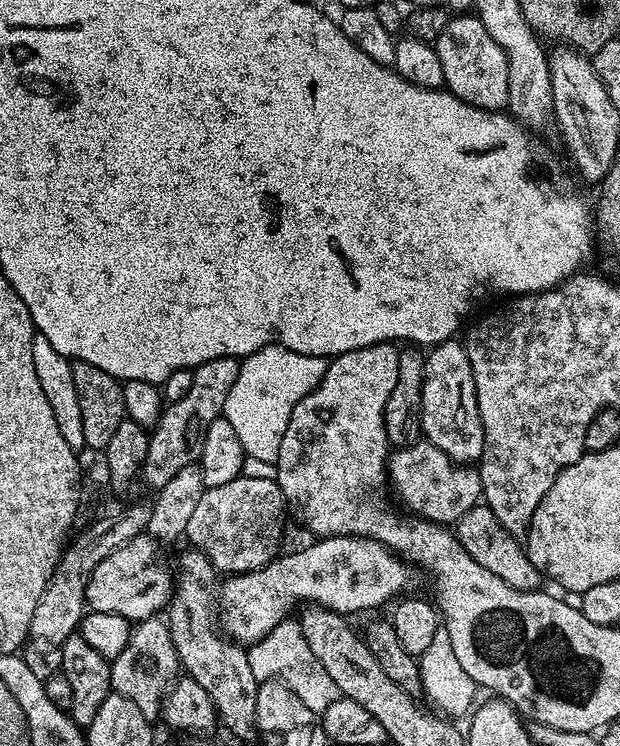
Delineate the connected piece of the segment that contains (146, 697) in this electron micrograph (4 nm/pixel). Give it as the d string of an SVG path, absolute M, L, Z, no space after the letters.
M156 616L142 620L129 629L126 649L111 661L112 692L130 698L142 711L143 717L154 722L161 715L163 696L171 687L171 682L179 677L180 671L180 660L167 623Z

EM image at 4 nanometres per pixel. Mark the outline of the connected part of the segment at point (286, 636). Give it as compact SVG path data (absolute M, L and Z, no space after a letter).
M295 619L283 620L270 634L266 634L257 644L247 649L250 658L250 666L254 670L254 678L257 682L266 680L281 680L304 705L310 706L310 710L317 714L323 714L330 702L341 699L338 686L334 686L334 678L322 670L318 658L310 650L306 638L299 623Z

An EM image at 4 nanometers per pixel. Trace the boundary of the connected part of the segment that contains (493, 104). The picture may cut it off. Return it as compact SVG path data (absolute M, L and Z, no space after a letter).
M456 14L438 34L434 42L438 62L442 62L444 88L467 104L485 108L487 112L501 111L508 103L510 78L508 77L508 59L490 38L486 26L482 26L479 16L475 14Z

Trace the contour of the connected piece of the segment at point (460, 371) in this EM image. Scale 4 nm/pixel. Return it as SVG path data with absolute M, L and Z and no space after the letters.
M459 339L443 340L424 357L420 430L423 439L438 446L457 464L472 466L479 461L484 449L482 418L478 414L474 370L470 370L468 352Z

